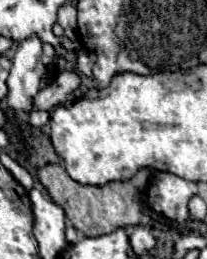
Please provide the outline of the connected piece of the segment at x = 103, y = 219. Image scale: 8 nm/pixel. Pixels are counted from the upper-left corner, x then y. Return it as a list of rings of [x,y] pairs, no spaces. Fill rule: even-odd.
[[[45,165],[43,169],[39,169],[37,177],[43,183],[43,187],[49,191],[51,199],[63,207],[65,215],[71,219],[75,229],[79,229],[87,237],[99,237],[105,233],[113,233],[119,227],[127,227],[127,223],[129,225],[149,225],[149,227],[165,227],[165,225],[173,227],[175,225],[173,221],[155,219],[153,215],[143,213],[143,207],[137,201],[137,195],[145,193],[147,185],[151,183],[151,177],[155,177],[155,173],[151,169],[141,169],[127,183],[107,183],[105,187],[91,187],[91,185],[75,183],[61,165]]]

